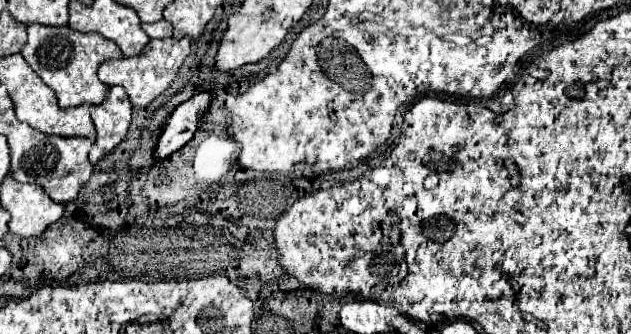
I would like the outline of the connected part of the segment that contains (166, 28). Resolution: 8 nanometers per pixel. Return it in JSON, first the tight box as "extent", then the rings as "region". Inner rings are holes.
{"extent":[143,19,173,39],"region":[[[161,19],[157,23],[143,23],[143,31],[151,37],[151,39],[167,39],[173,33],[173,27],[169,21]]]}

